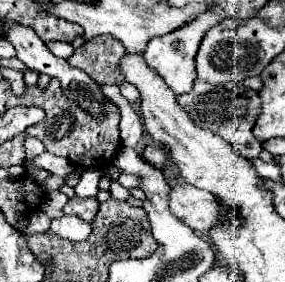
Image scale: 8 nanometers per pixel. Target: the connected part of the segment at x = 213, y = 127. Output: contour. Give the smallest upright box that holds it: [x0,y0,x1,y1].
[176,79,262,159]

